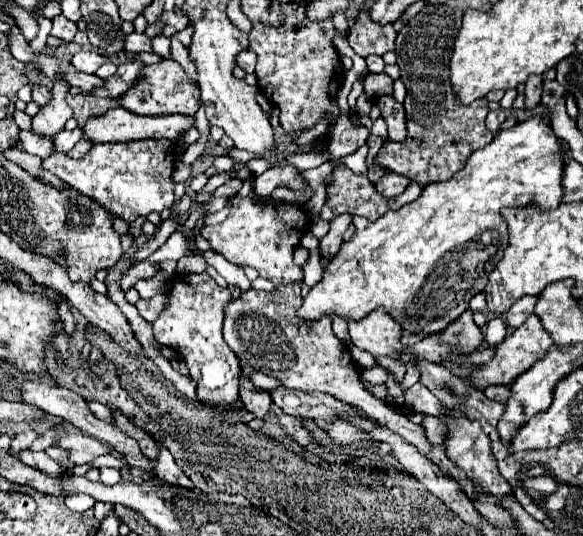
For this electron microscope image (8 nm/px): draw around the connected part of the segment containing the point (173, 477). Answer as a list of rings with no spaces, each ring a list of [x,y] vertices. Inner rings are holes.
[[[159,443],[159,457],[155,461],[155,473],[157,477],[161,477],[163,481],[171,483],[171,485],[181,485],[181,487],[191,487],[195,489],[195,485],[191,483],[191,479],[181,471],[181,467],[175,463],[173,455],[169,453],[167,447],[163,447]]]

